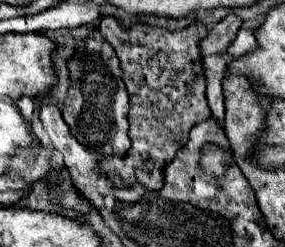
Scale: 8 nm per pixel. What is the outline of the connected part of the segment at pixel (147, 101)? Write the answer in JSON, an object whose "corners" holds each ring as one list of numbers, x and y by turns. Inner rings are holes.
{"corners":[[105,16,99,24,101,36,113,46,119,66,121,66,121,78,127,86,127,92,131,96,129,102,129,138,133,142,127,156,107,156,101,160,101,170,109,176,113,184,119,184,119,188,131,186,131,184,143,184,149,190,159,190,163,186,163,168,173,160,175,152,187,144,189,130,211,118,211,110,207,106,205,98,205,70,203,70,203,58,199,52,199,42,207,36,207,28,201,22,193,22,185,30,169,32,163,28,153,28,145,24,135,24,131,28,121,28,119,20,113,16]]}

